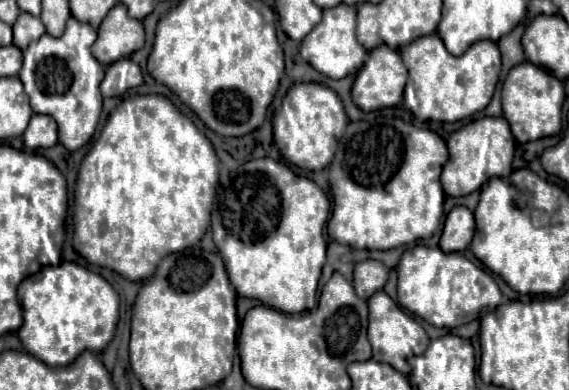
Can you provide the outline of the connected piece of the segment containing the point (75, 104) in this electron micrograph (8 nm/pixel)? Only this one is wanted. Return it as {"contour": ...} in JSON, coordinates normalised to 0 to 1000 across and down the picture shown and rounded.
{"contour":[[[132,46],[118,51],[118,77],[107,97],[76,87],[65,108],[54,108],[40,133],[40,174],[33,205],[54,256],[62,292],[86,292],[104,328],[104,364],[118,385],[139,385],[167,344],[181,256],[174,215],[185,195],[185,169],[167,154],[160,118],[170,97],[170,77]]]}

